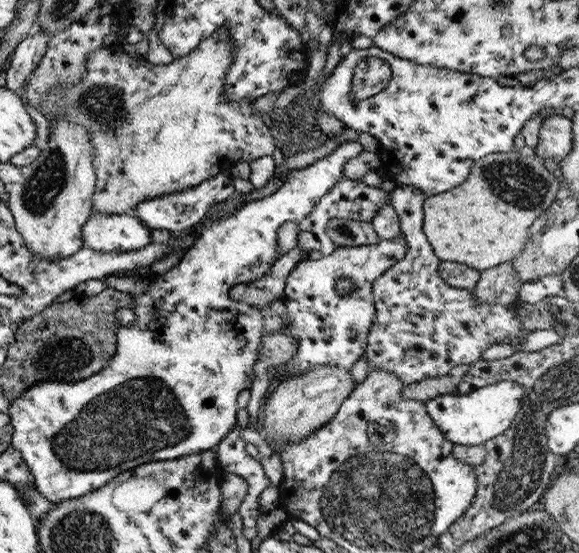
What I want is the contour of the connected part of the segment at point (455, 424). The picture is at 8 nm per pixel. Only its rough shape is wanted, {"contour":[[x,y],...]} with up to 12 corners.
{"contour":[[497,382],[424,402],[452,445],[482,445],[511,426],[523,387]]}

